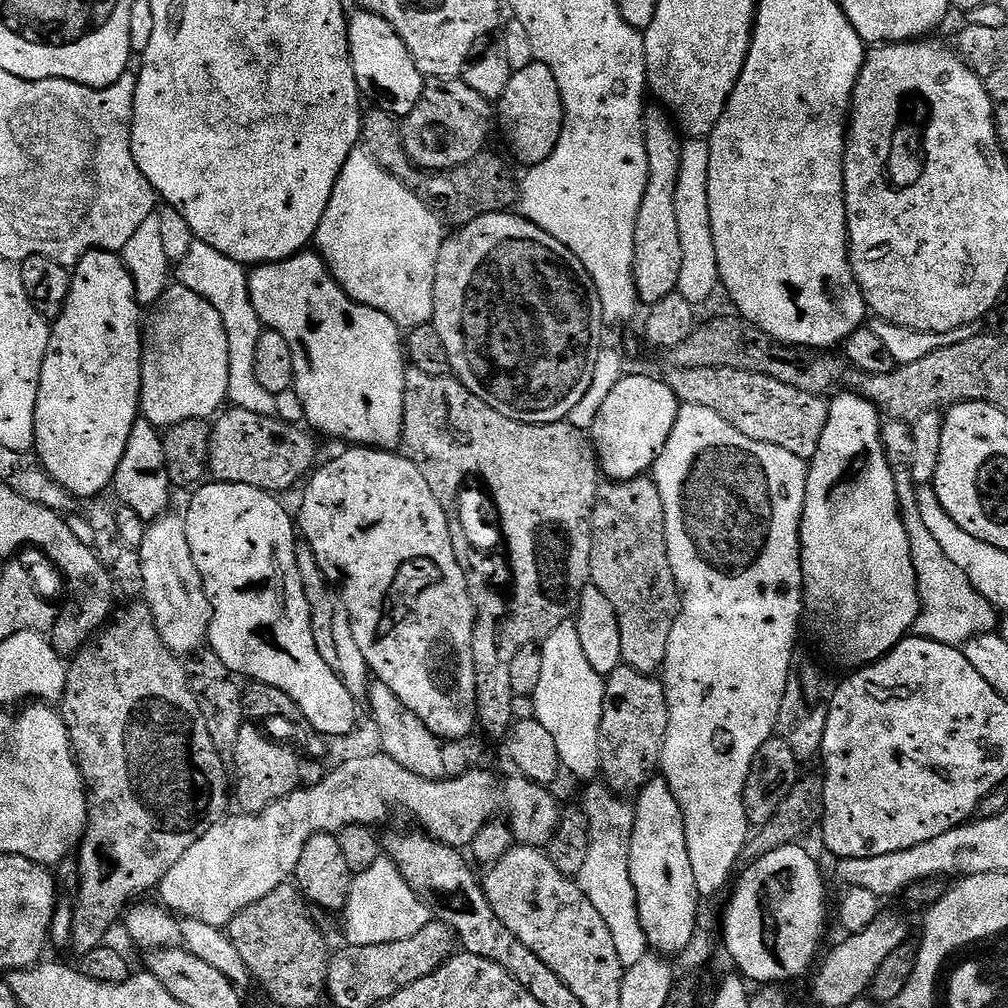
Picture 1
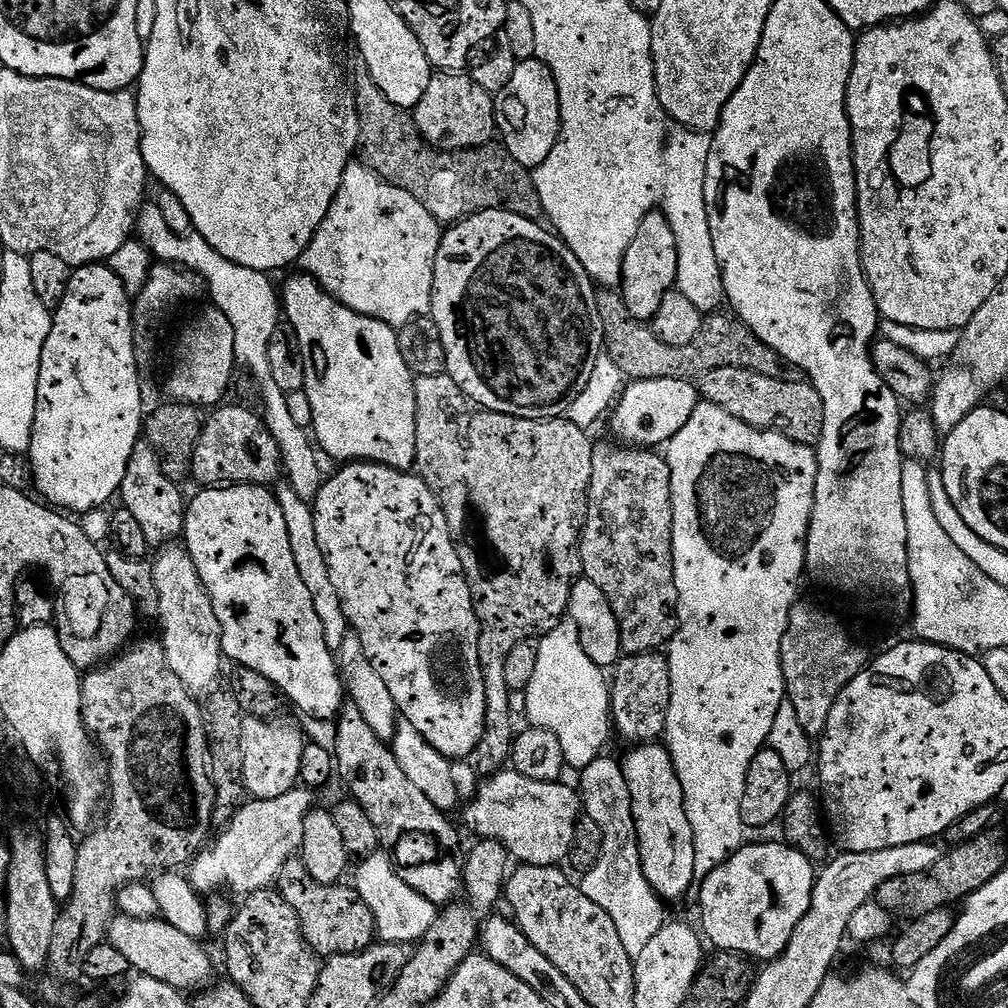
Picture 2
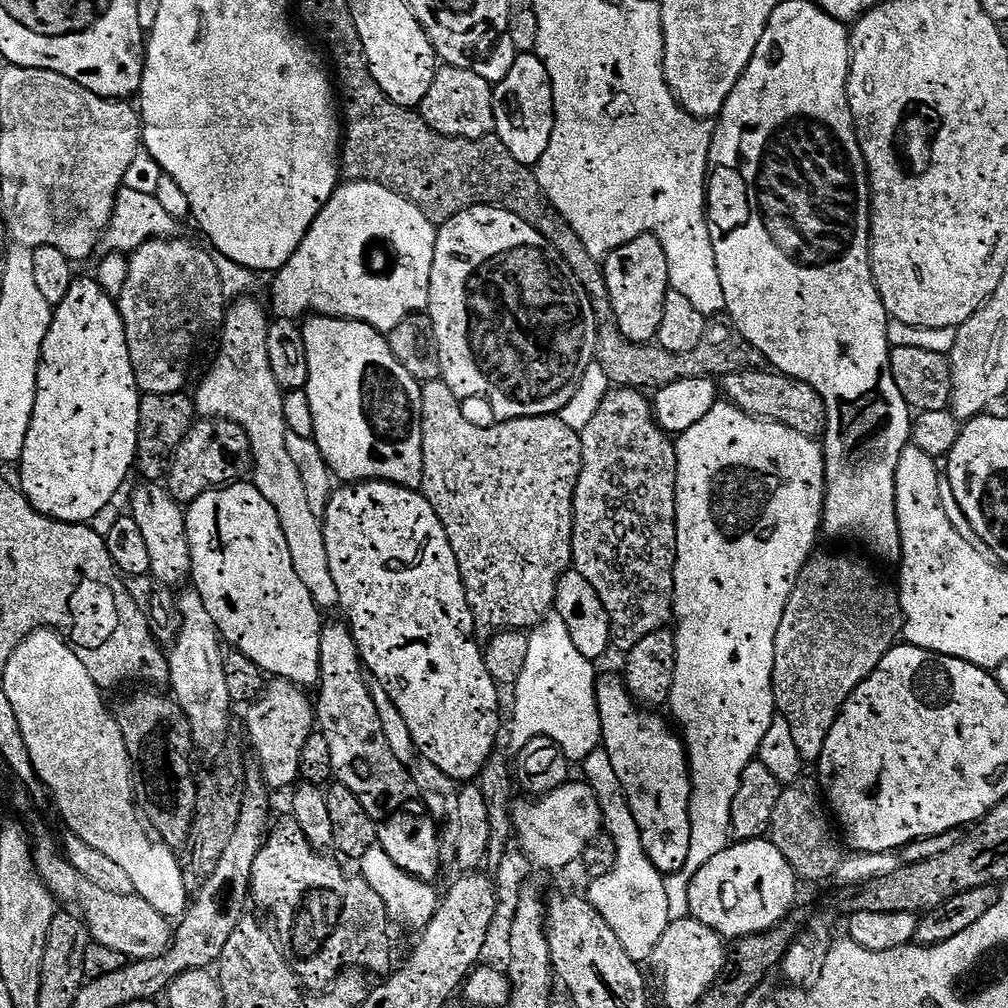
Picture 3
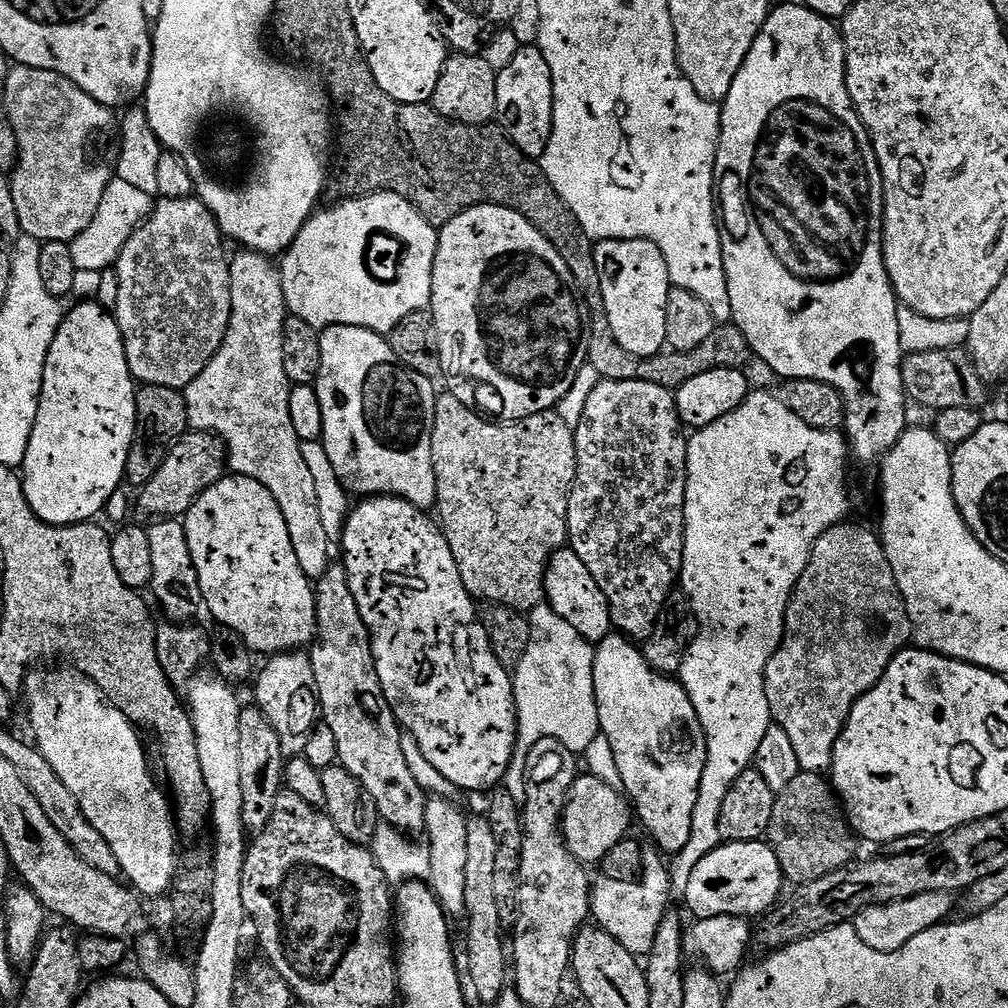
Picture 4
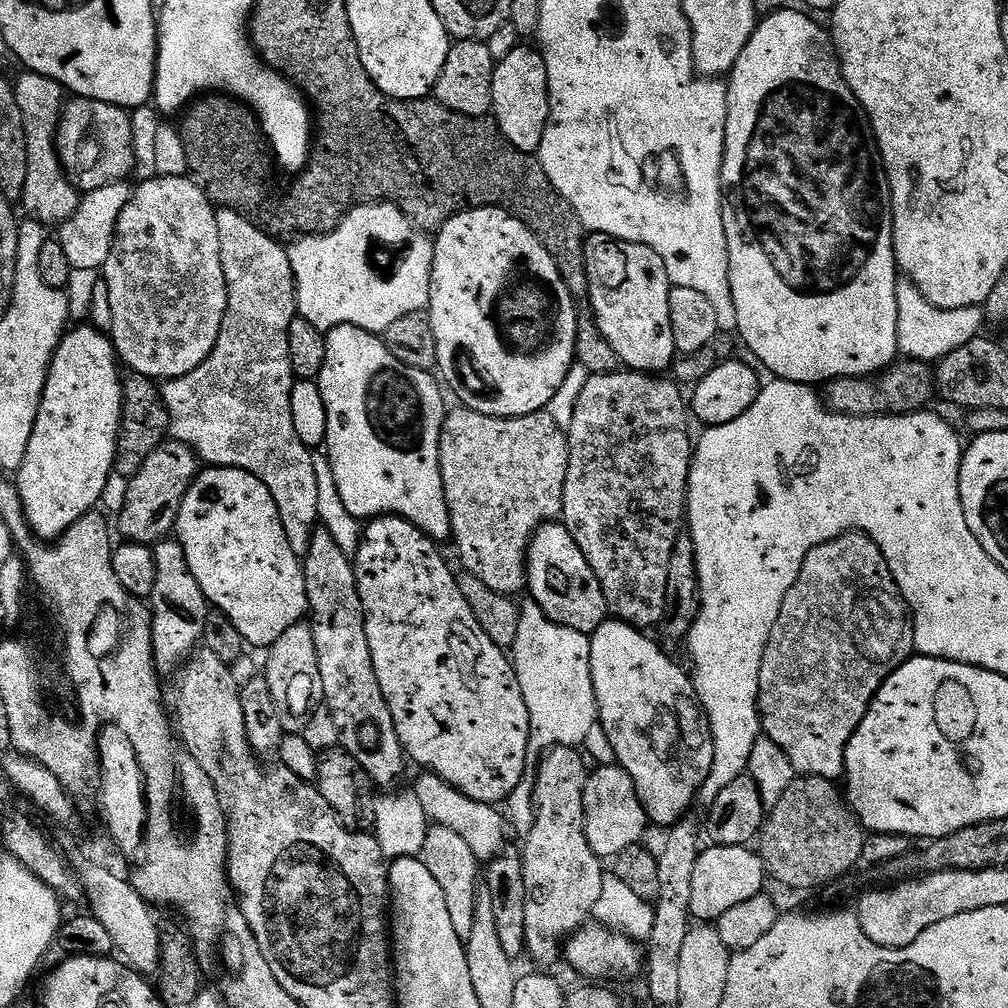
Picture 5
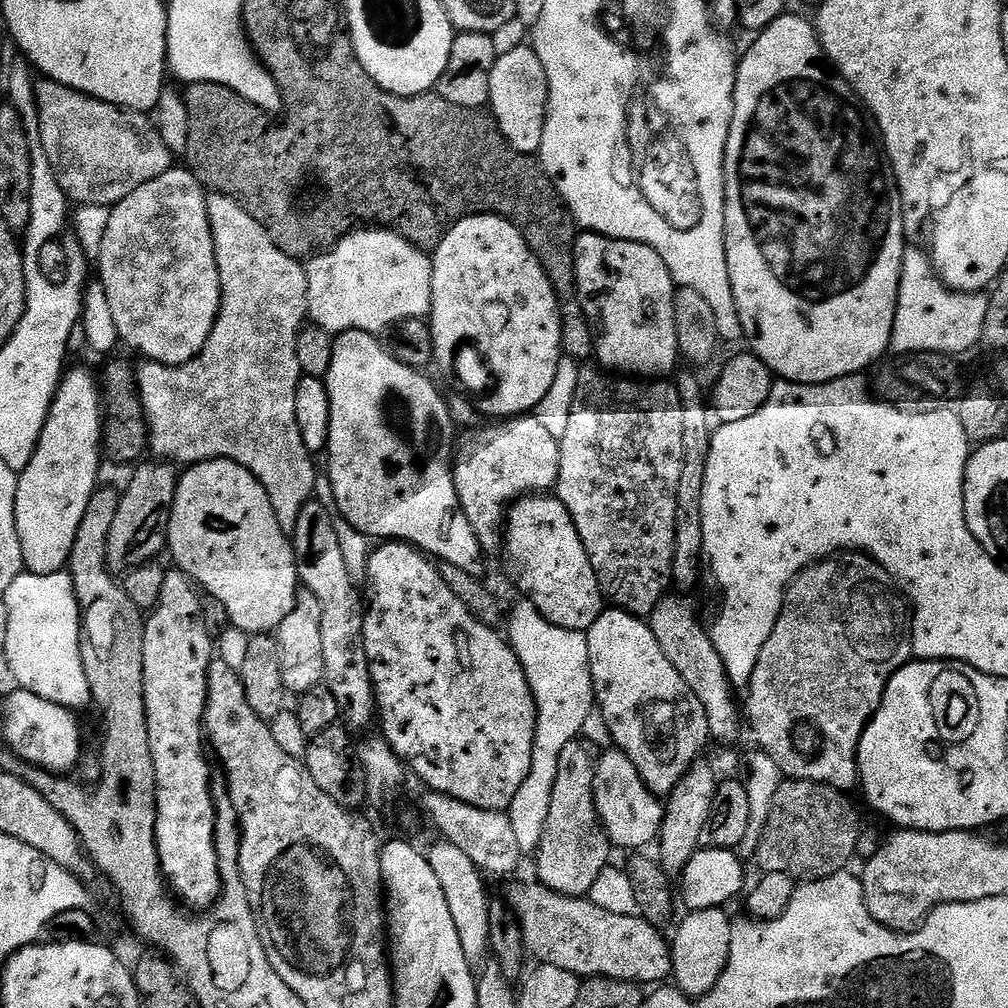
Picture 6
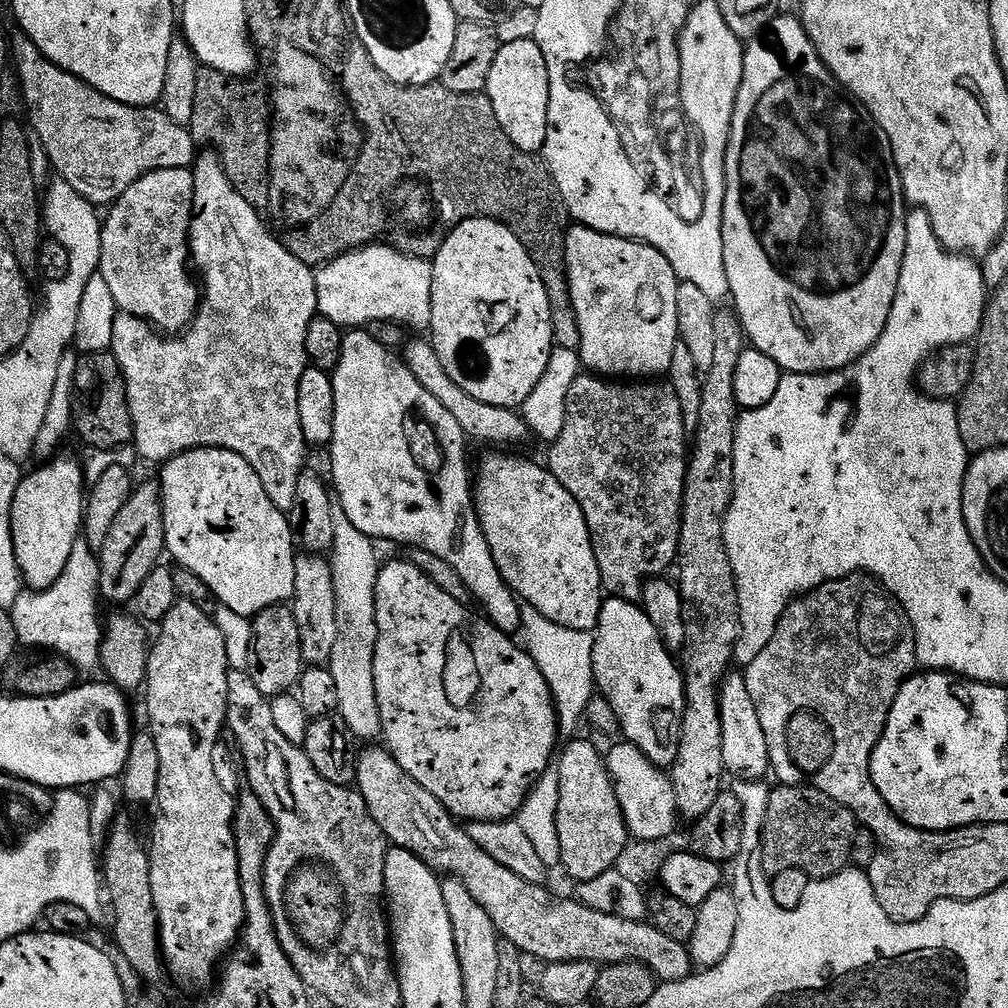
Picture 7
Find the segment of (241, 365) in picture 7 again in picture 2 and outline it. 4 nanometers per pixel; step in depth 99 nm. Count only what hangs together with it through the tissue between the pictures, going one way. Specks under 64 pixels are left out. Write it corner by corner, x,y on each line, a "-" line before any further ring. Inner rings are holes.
287,482
277,483
274,495
278,506
282,506
282,518
286,518
286,534
290,534
290,550
294,550
294,566
298,566
298,574
302,574
302,583
306,585
306,590
310,590
314,611
318,613
318,618
322,622
326,646
335,654
340,651
342,638
346,638
350,625
342,610
338,590
334,590
334,582
330,582
330,569
326,566
326,558
322,558
322,549
318,547
318,533
314,531
311,503
298,498
298,494
294,494
294,490

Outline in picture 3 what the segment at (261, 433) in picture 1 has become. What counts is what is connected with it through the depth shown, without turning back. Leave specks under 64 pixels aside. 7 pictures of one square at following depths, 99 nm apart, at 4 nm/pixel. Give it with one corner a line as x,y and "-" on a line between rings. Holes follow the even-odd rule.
197,419
182,438
168,468
166,487
174,499
187,506
211,488
240,482
252,471
252,447
246,430
229,420

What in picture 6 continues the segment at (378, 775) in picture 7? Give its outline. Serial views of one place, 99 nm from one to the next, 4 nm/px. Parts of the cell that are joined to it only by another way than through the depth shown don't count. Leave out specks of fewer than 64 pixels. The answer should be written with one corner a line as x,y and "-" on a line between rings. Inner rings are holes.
516,884
506,895
506,903
520,923
524,935
524,946
529,953
537,956
540,964
558,966
558,970
570,970
581,978
603,978
605,980
621,980
641,986
660,986
664,979
672,976
672,946
665,933
655,928
644,917
627,916
626,914
610,914
610,910
602,910
602,906
594,906
587,898
563,896
550,890
546,885

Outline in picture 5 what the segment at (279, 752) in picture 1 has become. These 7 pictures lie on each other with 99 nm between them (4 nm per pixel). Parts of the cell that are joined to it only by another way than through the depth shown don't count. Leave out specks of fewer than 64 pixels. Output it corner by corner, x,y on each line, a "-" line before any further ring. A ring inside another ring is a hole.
301,622
290,626
278,642
267,649
268,665
263,665
262,675
268,681
268,689
274,698
274,706
278,706
278,714
282,718
282,726
286,730
303,729
308,715
323,701
322,674
318,674
318,650
314,650
314,634
312,625

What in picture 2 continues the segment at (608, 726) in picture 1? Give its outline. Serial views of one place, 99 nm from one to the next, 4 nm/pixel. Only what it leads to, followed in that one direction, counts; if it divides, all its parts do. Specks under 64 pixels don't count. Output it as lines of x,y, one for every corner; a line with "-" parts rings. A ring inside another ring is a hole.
663,651
643,652
633,656
621,655
610,672
610,695
612,698
611,727
624,740
629,740
629,745
639,746
659,741
664,735
666,714
670,710
670,666
667,655

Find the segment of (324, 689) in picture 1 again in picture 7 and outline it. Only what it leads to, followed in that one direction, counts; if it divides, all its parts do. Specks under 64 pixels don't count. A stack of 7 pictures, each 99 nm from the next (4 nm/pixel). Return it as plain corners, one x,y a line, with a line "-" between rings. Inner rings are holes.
195,448
167,461
159,472
160,494
164,498
164,547
167,555
169,557
172,555
177,560
175,563
179,567
198,574
198,578
202,578
202,582
206,582
206,586
210,586
210,590
216,595
219,603
223,607
234,610
234,614
242,614
251,618
276,604
287,605
294,594
294,566
298,549
292,538
287,515
282,510
278,510
278,506
274,506
274,502
270,502
270,494
266,494
266,486
262,486
262,478
258,478
258,474
254,474
254,466
250,466
250,462
246,462
246,458
225,448

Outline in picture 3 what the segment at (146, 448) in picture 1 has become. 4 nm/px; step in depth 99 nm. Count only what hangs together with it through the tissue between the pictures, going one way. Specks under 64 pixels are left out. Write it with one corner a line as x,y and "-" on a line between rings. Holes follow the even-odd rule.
140,482
132,492
130,515
134,522
138,522
138,527
142,529
142,539
150,549
150,574
173,590
187,585
192,574
192,555
188,545
185,505
174,499
163,483

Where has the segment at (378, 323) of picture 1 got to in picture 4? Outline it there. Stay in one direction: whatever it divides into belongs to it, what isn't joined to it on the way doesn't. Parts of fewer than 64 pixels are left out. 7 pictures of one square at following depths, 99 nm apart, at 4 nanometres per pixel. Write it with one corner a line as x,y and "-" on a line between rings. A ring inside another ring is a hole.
334,326
320,332
322,366
315,382
321,403
322,443
330,454
330,466
349,493
360,498
397,496
416,508
431,509
436,503
436,479
432,461
432,427
438,389
429,377
410,370
394,354
379,332
358,326

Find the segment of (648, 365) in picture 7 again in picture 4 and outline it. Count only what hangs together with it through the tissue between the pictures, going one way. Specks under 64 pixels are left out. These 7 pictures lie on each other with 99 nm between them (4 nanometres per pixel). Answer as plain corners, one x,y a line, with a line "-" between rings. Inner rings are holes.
601,240
593,247
592,253
598,266
598,282
602,290
606,318
618,346
635,356
659,356
668,343
666,302
668,293
674,287
666,266
666,258
662,258
662,250
658,250
658,246
654,246
654,242
649,240

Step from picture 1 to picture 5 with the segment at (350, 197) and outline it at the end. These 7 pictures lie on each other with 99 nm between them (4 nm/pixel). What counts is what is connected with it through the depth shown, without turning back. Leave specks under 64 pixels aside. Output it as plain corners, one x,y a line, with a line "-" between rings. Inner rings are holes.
387,202
362,204
352,209
332,232
300,236
296,242
288,248
290,266
296,279
296,310
299,319
310,322
310,326
319,332
327,334
345,324
373,334
383,334
391,324
398,322
398,318
427,309
434,244
405,216
403,208

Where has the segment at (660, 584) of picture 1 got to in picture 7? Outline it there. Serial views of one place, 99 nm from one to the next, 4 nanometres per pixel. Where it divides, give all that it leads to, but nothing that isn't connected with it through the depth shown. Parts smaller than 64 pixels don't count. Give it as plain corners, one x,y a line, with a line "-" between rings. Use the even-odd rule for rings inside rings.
581,374
574,386
570,386
570,394
566,394
566,426
562,426
562,434
558,434
558,438
547,451
548,471
554,474
554,478
558,478
562,486
566,486
566,490
570,490
570,494
582,508
594,546
594,558
598,558
600,584
604,587
605,593
617,600
639,601
644,595
644,585
649,580
663,577
667,573
664,571
671,564
673,567
677,563
680,551
680,512
684,508
684,479
688,473
690,448
686,443
684,415
682,406
678,406
678,394
674,394
672,385
667,382
613,382
595,374

